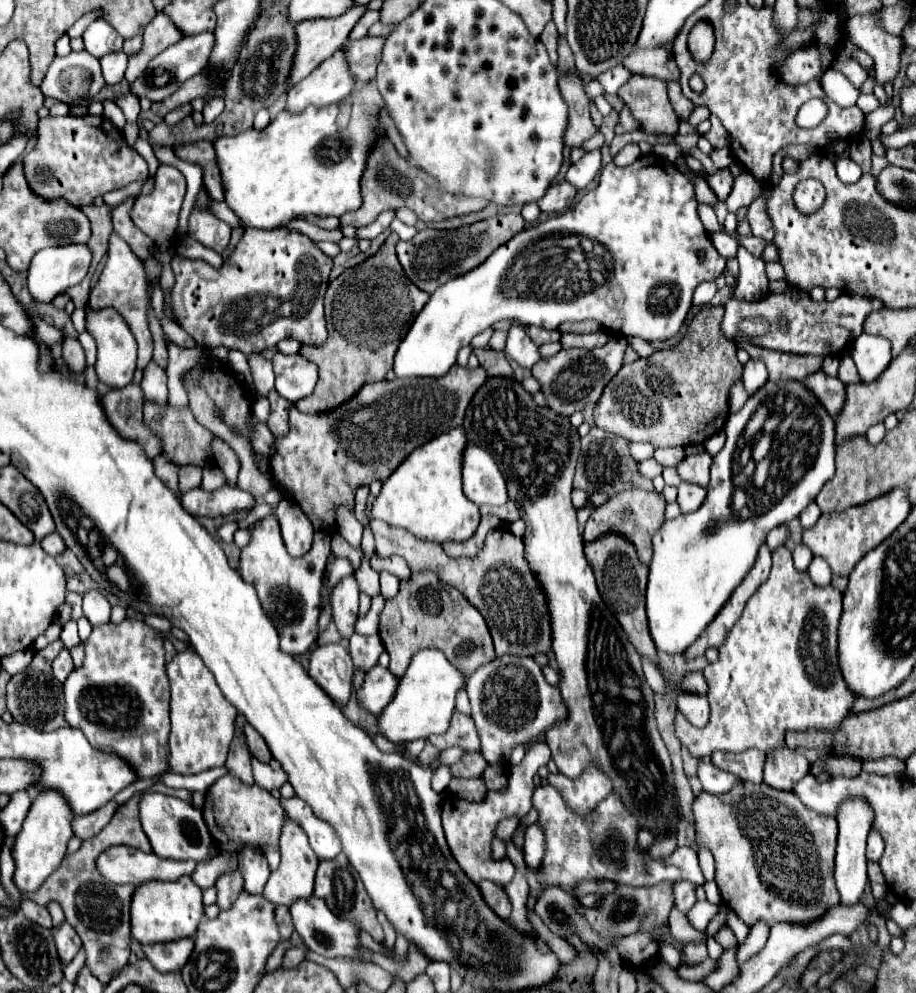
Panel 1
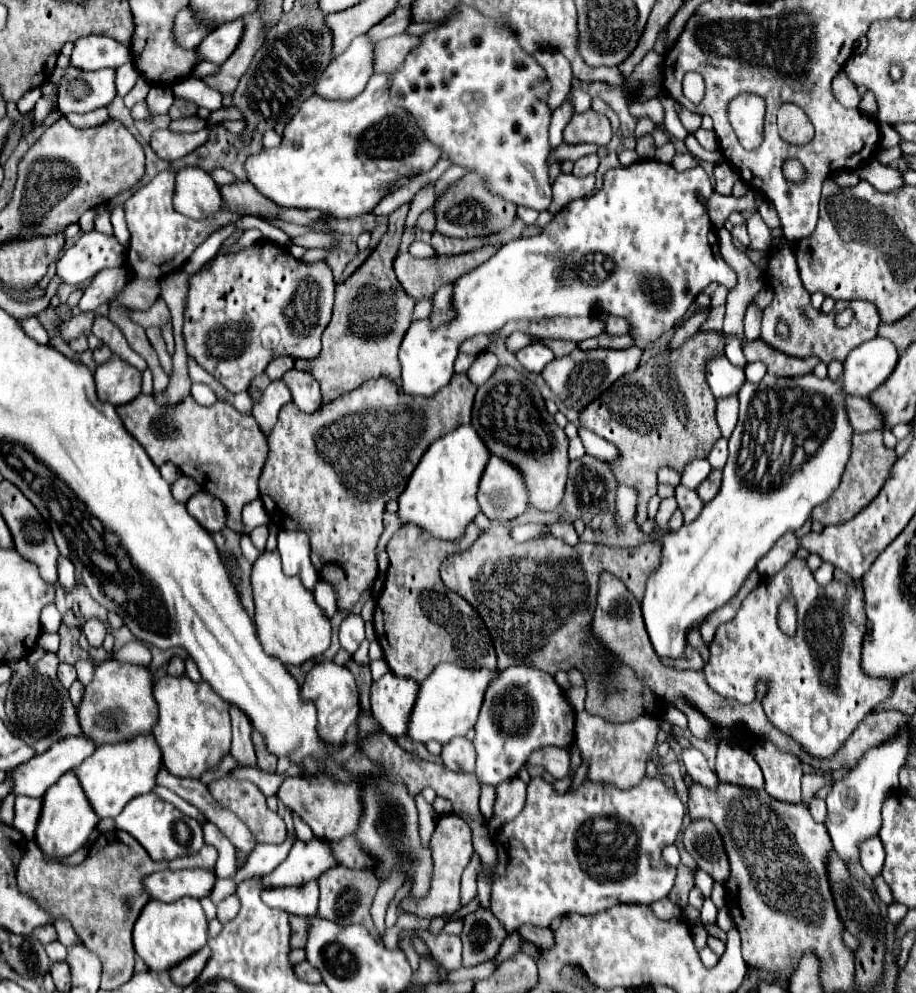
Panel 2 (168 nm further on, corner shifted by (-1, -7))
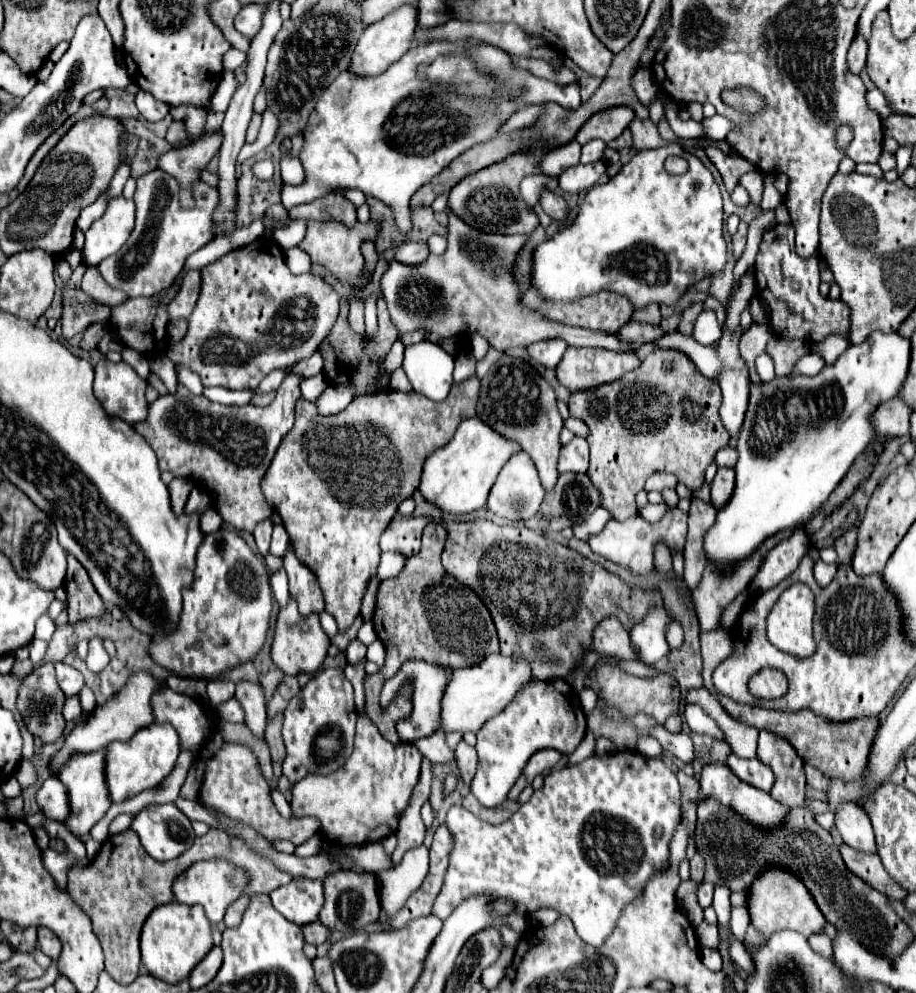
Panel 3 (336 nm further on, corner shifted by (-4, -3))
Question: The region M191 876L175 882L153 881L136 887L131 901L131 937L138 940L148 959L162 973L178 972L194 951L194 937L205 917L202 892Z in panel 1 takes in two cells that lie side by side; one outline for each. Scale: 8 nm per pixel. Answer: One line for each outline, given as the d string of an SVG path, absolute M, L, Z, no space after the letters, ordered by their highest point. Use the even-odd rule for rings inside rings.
M184 876L175 882L153 881L136 887L131 901L131 937L140 945L174 942L192 938L205 917L202 892L191 876Z
M194 937L174 942L141 946L149 962L162 973L178 972L189 961L194 951Z

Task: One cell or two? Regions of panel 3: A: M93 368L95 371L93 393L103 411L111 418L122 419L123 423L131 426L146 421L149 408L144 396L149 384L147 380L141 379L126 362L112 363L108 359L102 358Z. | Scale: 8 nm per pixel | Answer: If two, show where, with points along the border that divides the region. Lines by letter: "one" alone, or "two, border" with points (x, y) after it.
A: one

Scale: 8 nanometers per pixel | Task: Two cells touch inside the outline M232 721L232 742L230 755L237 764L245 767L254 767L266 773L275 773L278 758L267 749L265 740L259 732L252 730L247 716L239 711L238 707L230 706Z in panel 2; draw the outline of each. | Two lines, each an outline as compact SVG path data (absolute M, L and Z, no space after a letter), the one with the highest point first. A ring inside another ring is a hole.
M230 706L232 721L232 742L230 755L237 764L245 767L256 766L256 754L252 743L252 726L247 716L238 707Z
M252 730L251 737L256 754L256 767L259 768L260 771L265 771L266 773L275 773L278 765L278 758L276 755L269 752L265 740L263 740L263 736L261 736L259 732Z

